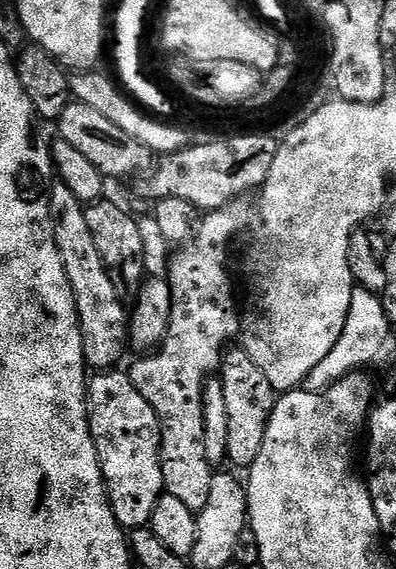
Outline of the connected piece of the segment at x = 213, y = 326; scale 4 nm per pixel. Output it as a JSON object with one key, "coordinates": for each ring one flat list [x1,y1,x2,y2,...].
{"coordinates":[[242,202,226,204,214,212,207,212,195,227,194,235,181,245,182,248,170,260,170,298,172,310,168,328,157,349,149,354,137,357,128,375,132,386,144,394,144,402,156,410,158,424,162,428,162,473,164,474,165,495,184,502,188,510,195,514,204,510,208,502,208,493,212,490,212,478,215,469,204,454,204,408,202,392,206,389,207,380,221,369,222,358,227,351,230,339,240,332,240,320,234,316,234,284,230,281,230,272,226,269,226,255,230,252,230,239,246,224,246,208]]}

